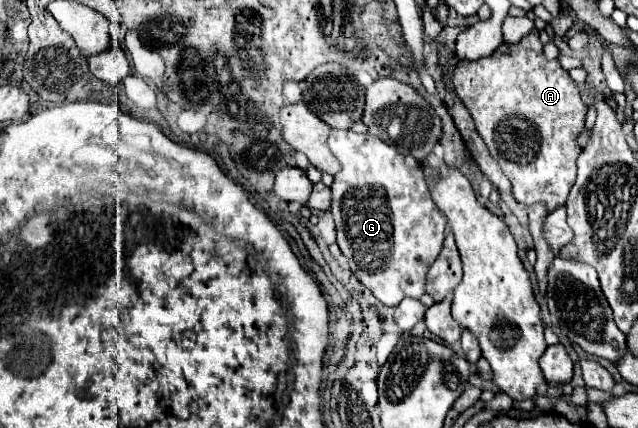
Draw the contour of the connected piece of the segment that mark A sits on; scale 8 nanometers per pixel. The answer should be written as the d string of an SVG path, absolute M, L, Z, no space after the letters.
M531 30L521 42L507 44L503 42L491 56L479 60L461 60L455 68L455 92L469 108L477 132L489 148L489 154L501 166L503 174L509 178L513 196L521 204L545 202L549 212L559 204L565 204L571 186L575 184L575 162L581 152L577 144L577 136L583 130L583 120L587 114L587 106L579 98L579 92L569 78L569 72L561 68L559 60L547 60L543 56L543 44L539 40L539 32Z

